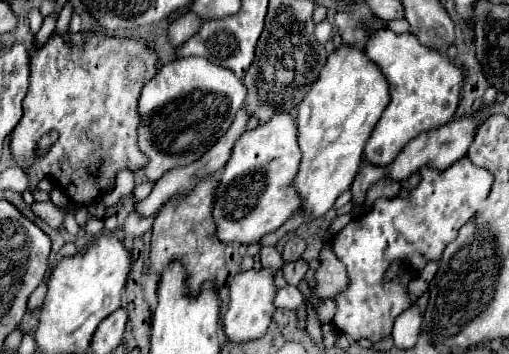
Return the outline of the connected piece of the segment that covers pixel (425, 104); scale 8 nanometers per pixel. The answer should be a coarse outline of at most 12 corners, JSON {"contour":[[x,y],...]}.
{"contour":[[372,32],[364,52],[390,104],[364,158],[388,166],[452,120],[464,70],[414,34]]}

